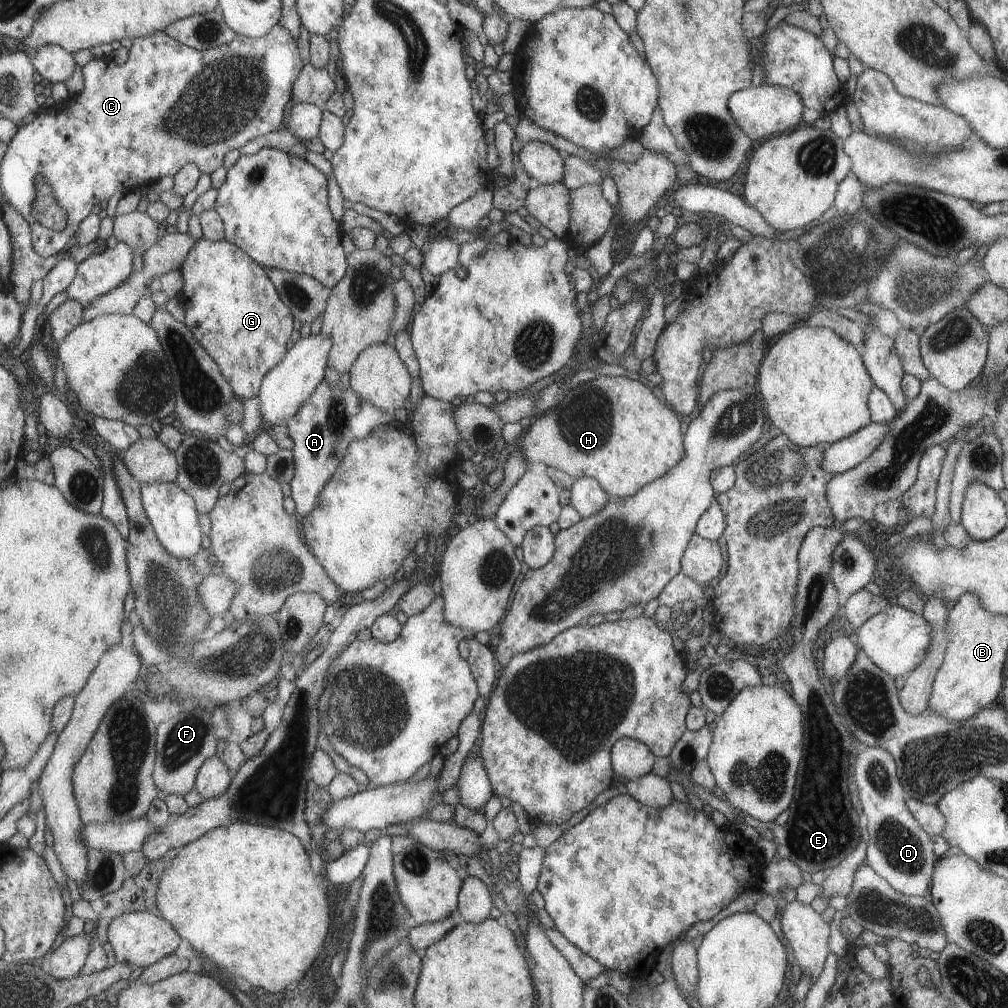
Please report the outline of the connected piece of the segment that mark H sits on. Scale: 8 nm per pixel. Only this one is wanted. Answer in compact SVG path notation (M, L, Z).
M598 375L568 390L563 399L546 412L531 419L530 425L518 433L512 447L521 450L528 466L545 464L564 472L573 480L583 477L598 480L611 499L635 495L641 487L664 475L684 458L679 418L671 412L671 407L663 406L663 402L655 398L636 376Z

